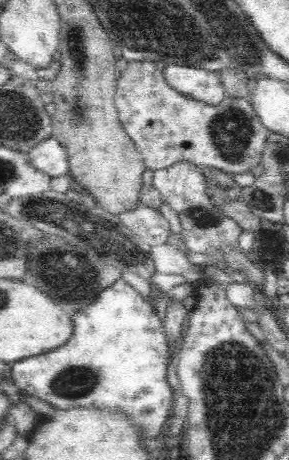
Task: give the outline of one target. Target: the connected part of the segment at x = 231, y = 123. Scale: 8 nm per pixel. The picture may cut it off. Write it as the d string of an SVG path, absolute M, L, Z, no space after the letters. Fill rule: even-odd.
M132 61L123 72L118 73L114 103L121 126L141 155L145 170L153 172L178 162L188 162L225 173L231 172L233 175L249 172L253 166L261 162L261 152L270 133L254 111L251 98L233 98L225 95L219 104L205 104L189 98L169 86L164 72L155 68L153 61Z

